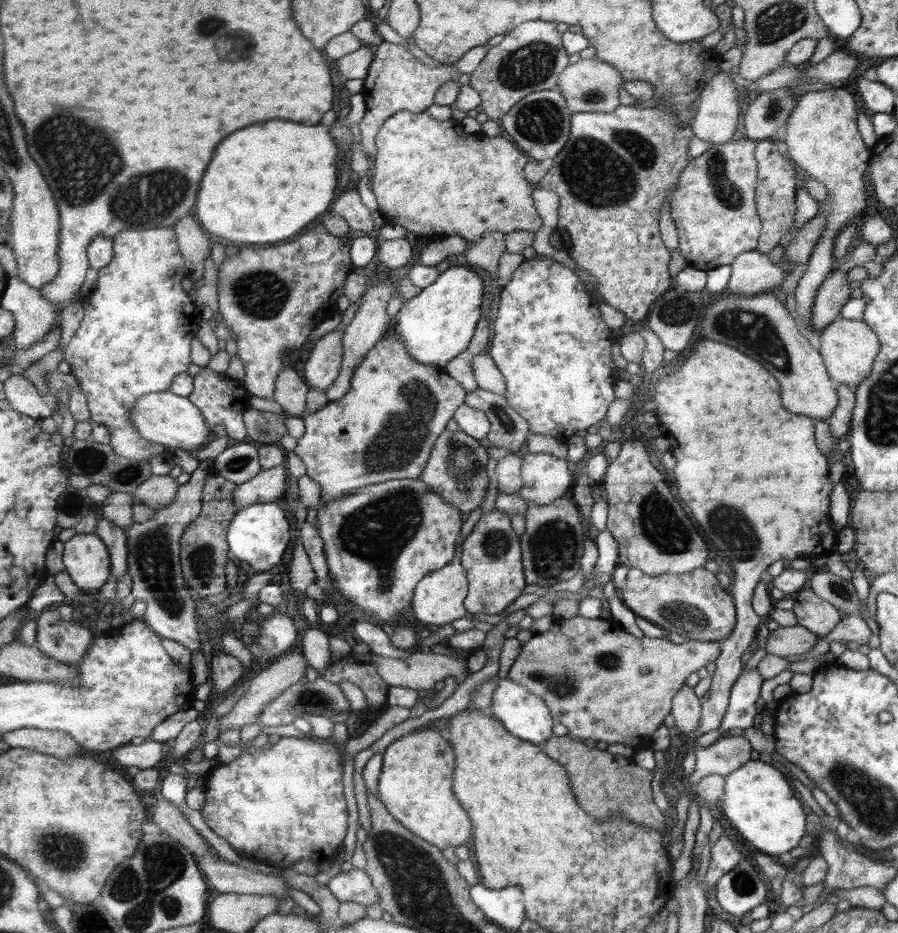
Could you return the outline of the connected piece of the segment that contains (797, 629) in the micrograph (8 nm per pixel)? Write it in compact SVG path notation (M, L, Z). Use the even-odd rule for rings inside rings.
M802 625L779 626L777 630L770 631L764 644L764 650L774 656L787 657L790 654L804 654L812 649L820 636L810 632Z

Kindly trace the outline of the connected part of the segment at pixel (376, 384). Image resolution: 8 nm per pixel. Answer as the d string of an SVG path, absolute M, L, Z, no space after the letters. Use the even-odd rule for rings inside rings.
M389 328L385 333L385 336L372 347L366 356L354 367L354 372L352 373L352 379L350 379L350 388L347 390L347 394L337 402L328 402L324 408L320 408L314 414L306 415L303 418L305 424L305 431L302 438L299 438L296 442L296 448L292 451L293 454L299 456L304 464L306 465L306 474L320 484L321 486L321 497L320 506L326 505L340 497L352 495L352 493L357 492L358 489L362 487L378 484L381 482L386 482L394 479L418 479L422 474L424 467L426 466L427 460L429 459L433 444L436 439L444 430L446 430L446 425L448 420L454 416L455 411L462 405L465 404L465 397L467 393L464 388L454 380L448 373L443 369L436 368L436 366L424 366L416 360L412 360L406 352L406 348L399 342L399 339L395 336L393 331Z

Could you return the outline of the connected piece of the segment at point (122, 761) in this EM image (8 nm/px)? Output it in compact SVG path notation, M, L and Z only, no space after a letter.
M146 740L139 746L134 746L131 742L118 746L112 751L112 759L118 765L128 767L138 767L138 769L152 769L161 761L161 744L153 740Z

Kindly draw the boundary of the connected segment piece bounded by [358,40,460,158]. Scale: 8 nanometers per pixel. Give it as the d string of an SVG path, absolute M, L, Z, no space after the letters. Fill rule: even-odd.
M382 41L373 48L373 60L364 79L362 92L365 96L366 112L358 123L360 130L360 146L364 154L376 156L375 138L379 128L384 124L386 118L400 110L410 110L410 112L420 113L434 104L434 94L449 80L459 78L458 70L454 65L443 65L441 67L430 68L423 64L419 58L410 54L407 48L400 45Z

